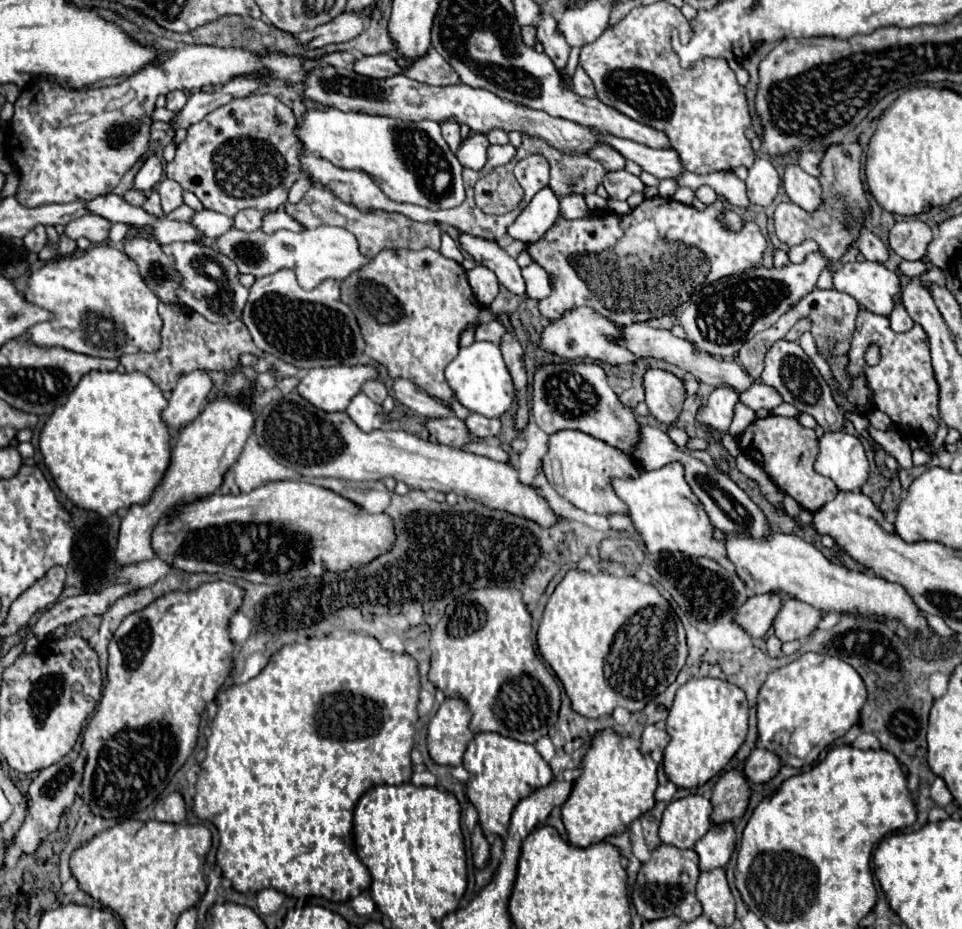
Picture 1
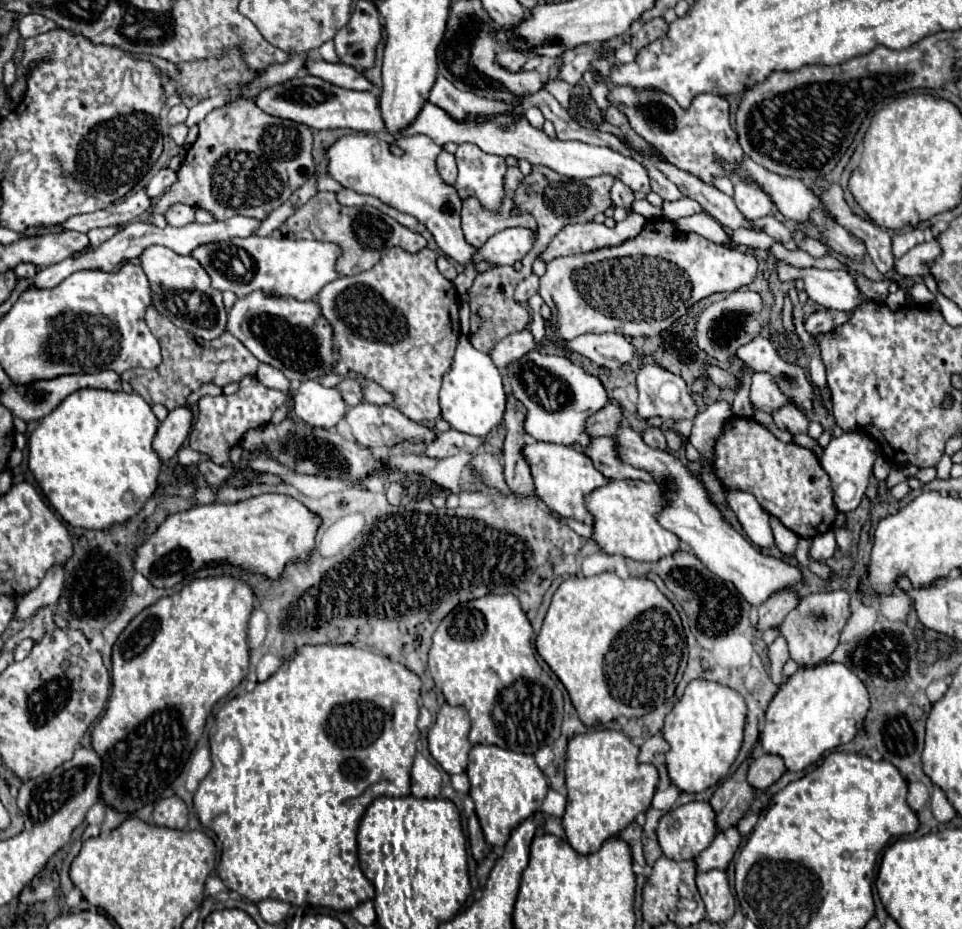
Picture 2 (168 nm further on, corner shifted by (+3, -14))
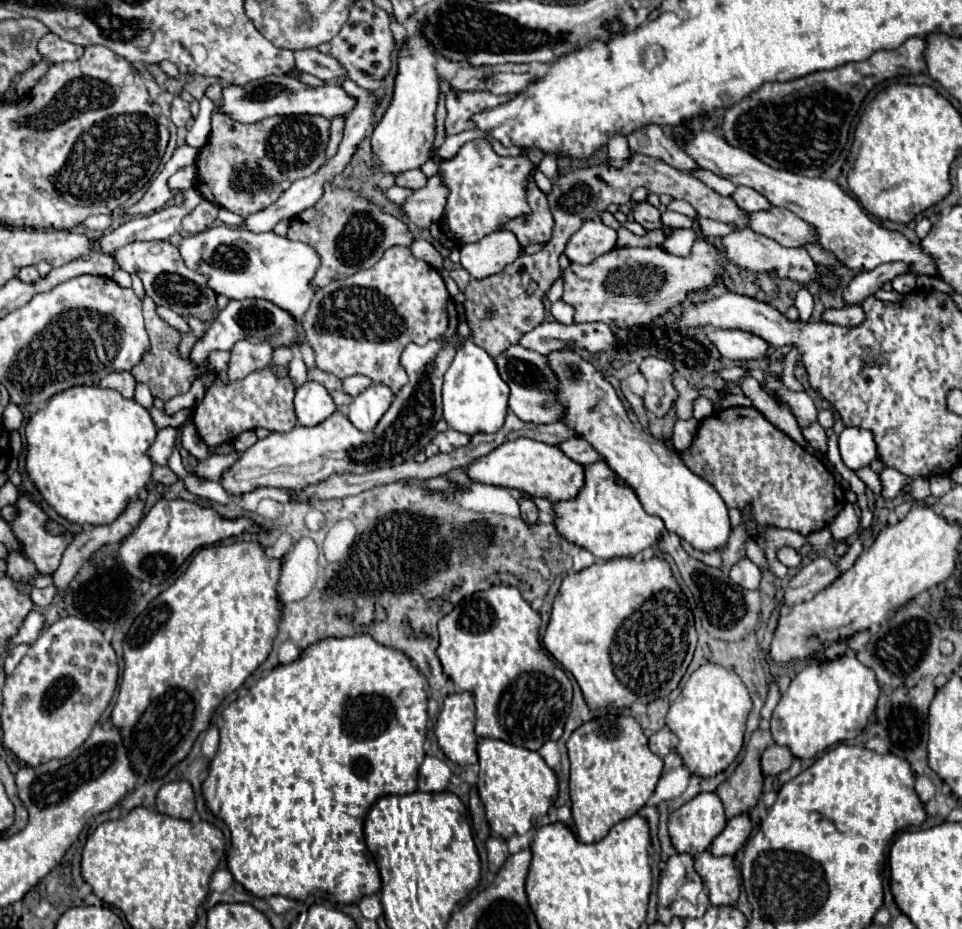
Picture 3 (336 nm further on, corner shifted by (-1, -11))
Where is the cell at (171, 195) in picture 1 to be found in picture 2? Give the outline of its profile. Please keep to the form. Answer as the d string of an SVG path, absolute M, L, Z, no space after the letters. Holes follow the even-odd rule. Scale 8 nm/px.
M174 204L164 216L168 220L170 226L186 226L190 222L194 222L194 206L186 206L186 204Z

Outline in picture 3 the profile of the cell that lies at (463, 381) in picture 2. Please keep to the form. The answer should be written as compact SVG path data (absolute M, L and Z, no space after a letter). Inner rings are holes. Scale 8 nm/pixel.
M460 323L458 331L464 341L450 369L444 375L444 387L442 387L444 419L448 427L466 435L496 433L504 425L504 417L508 411L508 385L502 381L496 363L488 355L488 351L484 351L470 339L468 323Z

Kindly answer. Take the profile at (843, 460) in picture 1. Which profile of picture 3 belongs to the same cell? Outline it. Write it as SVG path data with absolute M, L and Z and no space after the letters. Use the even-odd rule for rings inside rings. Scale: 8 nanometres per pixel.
M846 427L838 439L842 461L848 469L858 471L862 467L870 467L872 461L878 459L878 449L870 431L858 427Z

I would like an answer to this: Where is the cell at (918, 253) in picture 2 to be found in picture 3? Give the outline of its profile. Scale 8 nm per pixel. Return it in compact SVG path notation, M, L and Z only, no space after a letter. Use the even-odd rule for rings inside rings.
M884 263L872 271L862 271L858 273L850 285L844 289L844 301L846 305L858 305L862 303L866 297L874 295L884 283L892 281L898 275L908 273L908 265L906 263Z

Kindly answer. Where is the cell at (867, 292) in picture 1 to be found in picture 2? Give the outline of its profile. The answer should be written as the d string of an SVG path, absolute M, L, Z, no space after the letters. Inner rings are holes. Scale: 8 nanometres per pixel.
M784 260L776 262L776 274L780 282L802 280L806 294L816 304L828 310L852 312L864 300L854 284L854 278L846 270L818 270L818 268L796 268Z

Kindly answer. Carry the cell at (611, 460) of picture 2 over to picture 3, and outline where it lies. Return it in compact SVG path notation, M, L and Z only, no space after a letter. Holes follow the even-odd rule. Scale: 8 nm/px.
M574 437L574 439L568 439L564 443L558 445L572 461L576 463L582 463L582 465L592 465L596 461L604 461L604 457L584 439L584 437Z

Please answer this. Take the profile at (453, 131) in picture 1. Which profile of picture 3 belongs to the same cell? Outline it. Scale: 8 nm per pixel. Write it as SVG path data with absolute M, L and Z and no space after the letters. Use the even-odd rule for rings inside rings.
M436 173L428 177L428 183L422 189L416 189L408 203L402 207L410 221L414 221L418 227L430 227L436 219L440 219L444 205L448 197L448 187L444 183L444 175Z

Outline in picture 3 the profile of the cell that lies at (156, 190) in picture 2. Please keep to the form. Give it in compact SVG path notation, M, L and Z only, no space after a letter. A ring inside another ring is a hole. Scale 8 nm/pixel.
M184 167L178 169L170 179L168 179L168 187L172 191L186 191L190 187L194 187L196 183L196 167Z

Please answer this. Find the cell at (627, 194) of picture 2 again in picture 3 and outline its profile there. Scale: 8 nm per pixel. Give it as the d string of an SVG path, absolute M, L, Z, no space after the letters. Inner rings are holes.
M648 201L632 203L632 215L646 229L662 229L666 235L672 233L672 229L662 227L662 223L660 223L660 211L656 207L652 207Z

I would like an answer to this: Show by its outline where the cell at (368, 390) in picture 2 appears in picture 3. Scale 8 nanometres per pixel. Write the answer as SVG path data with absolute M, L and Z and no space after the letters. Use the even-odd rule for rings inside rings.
M352 375L352 377L344 379L344 391L348 391L348 395L352 395L352 397L360 395L364 389L368 389L372 385L374 385L374 381L364 375Z

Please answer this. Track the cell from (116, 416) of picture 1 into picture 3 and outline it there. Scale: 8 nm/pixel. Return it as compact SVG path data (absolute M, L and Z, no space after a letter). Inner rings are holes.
M78 385L56 393L48 405L36 411L26 425L26 471L42 493L44 501L56 509L64 519L78 525L108 525L114 523L128 503L142 497L146 485L152 481L150 445L156 439L156 423L150 411L134 399L124 399L114 389Z

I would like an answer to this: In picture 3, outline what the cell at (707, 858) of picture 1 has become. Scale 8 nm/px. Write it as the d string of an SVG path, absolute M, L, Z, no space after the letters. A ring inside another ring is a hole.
M746 813L730 819L724 827L724 831L712 841L710 845L710 853L716 855L716 857L722 857L722 855L728 855L728 857L734 857L736 851L744 845L744 841L748 839L752 831L752 825L750 825L750 819Z

